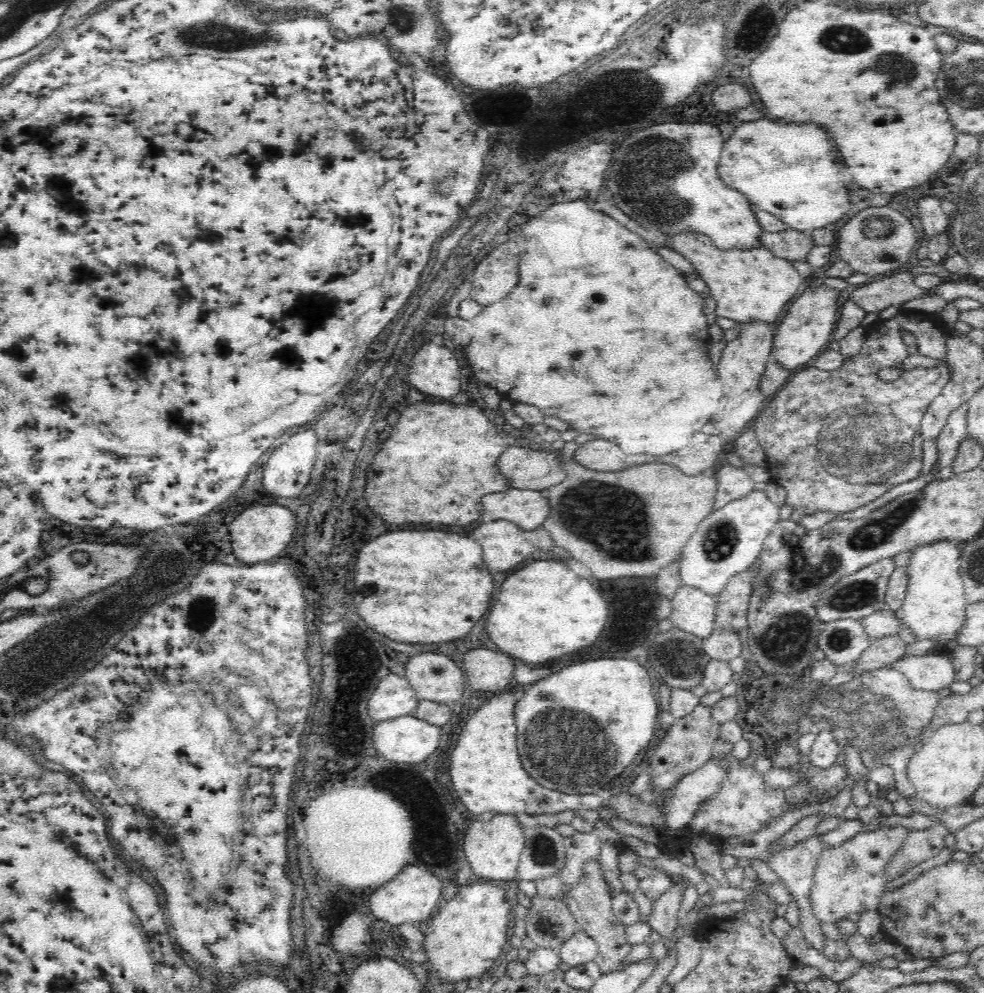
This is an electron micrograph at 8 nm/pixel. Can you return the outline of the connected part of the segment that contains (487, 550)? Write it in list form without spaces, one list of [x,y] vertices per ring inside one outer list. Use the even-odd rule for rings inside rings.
[[[496,520],[480,524],[472,538],[482,544],[482,558],[488,564],[490,572],[506,572],[530,558],[538,550],[522,536],[521,529],[508,520]]]

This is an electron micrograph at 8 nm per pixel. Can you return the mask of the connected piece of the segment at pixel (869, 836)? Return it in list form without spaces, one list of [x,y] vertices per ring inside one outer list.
[[[902,825],[882,826],[873,831],[859,832],[839,845],[825,847],[817,859],[814,884],[809,896],[816,918],[820,922],[836,923],[850,912],[876,911],[880,898],[884,896],[885,866],[897,853],[909,831]]]

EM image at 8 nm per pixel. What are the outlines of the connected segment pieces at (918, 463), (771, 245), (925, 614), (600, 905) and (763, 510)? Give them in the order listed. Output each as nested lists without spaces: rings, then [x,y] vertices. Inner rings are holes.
[[[904,309],[889,320],[876,320],[874,323],[870,324],[870,326],[866,326],[866,330],[870,332],[870,335],[865,338],[864,344],[856,356],[845,359],[838,370],[825,371],[820,370],[818,367],[806,365],[806,369],[794,374],[786,384],[783,384],[781,390],[770,398],[766,408],[763,408],[763,412],[759,413],[754,419],[753,428],[754,431],[756,431],[756,438],[760,446],[762,446],[766,453],[766,468],[770,474],[771,481],[786,489],[787,499],[785,504],[802,516],[815,514],[819,511],[828,512],[831,517],[844,516],[848,512],[854,512],[856,508],[868,506],[870,502],[874,502],[874,500],[880,498],[880,496],[884,496],[886,492],[890,492],[894,486],[914,480],[914,478],[920,475],[923,468],[923,437],[921,436],[920,420],[923,419],[929,404],[942,392],[945,384],[950,380],[951,372],[949,366],[943,361],[947,351],[946,339],[949,335],[949,331],[941,324],[941,321],[935,313]],[[904,330],[908,330],[908,332],[916,338],[918,352],[922,357],[934,358],[940,360],[940,363],[931,369],[923,367],[904,369],[898,379],[892,382],[884,382],[884,380],[878,377],[878,372],[886,367],[901,367],[902,364],[904,364],[904,360],[908,358],[908,346],[906,346],[902,339],[902,332],[904,332]]]
[[[790,227],[782,232],[762,231],[760,246],[767,248],[774,256],[789,261],[804,261],[814,248],[812,230],[798,231]]]
[[[936,540],[922,544],[912,550],[912,556],[907,564],[908,584],[903,606],[900,608],[902,622],[911,629],[917,640],[933,639],[941,650],[950,640],[955,640],[957,632],[965,625],[966,606],[965,586],[959,573],[962,550],[955,546],[957,542],[950,540]]]
[[[599,861],[585,864],[585,870],[579,883],[565,894],[564,902],[568,905],[577,928],[586,932],[590,939],[596,942],[598,955],[594,962],[598,964],[603,975],[614,973],[623,964],[623,960],[630,954],[632,946],[626,941],[625,928],[612,911],[612,896],[610,887],[604,879],[604,873]]]
[[[754,490],[748,496],[715,510],[703,520],[684,546],[679,566],[680,584],[718,596],[732,577],[749,569],[752,562],[758,562],[763,544],[779,520],[779,507],[764,491]]]

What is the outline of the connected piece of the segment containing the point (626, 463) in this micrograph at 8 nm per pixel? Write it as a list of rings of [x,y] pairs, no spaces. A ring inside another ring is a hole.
[[[590,439],[578,446],[574,460],[585,468],[596,472],[617,472],[623,469],[644,464],[646,454],[628,456],[618,445],[604,439]]]

